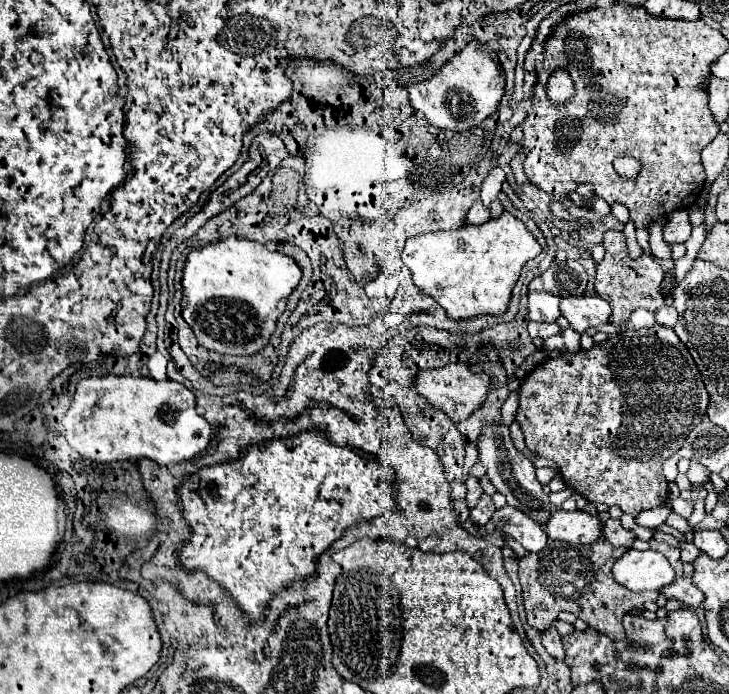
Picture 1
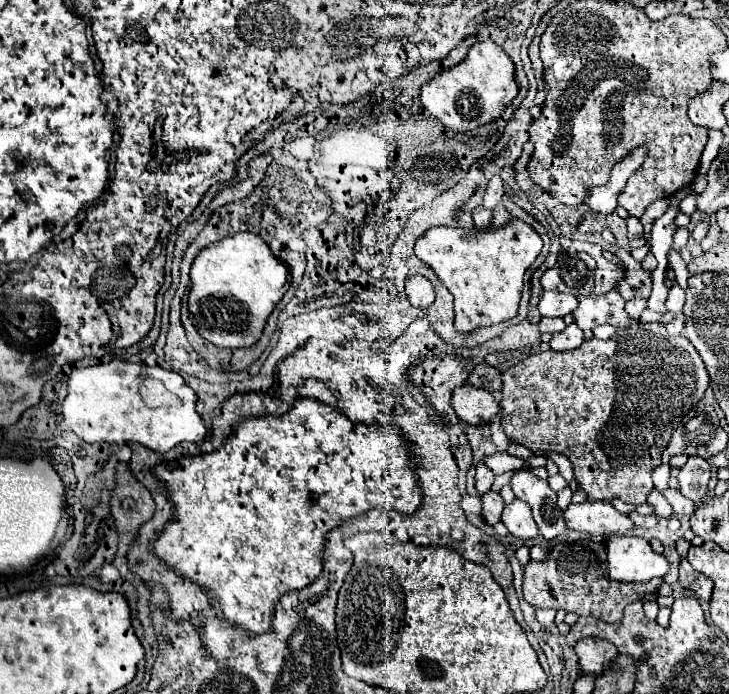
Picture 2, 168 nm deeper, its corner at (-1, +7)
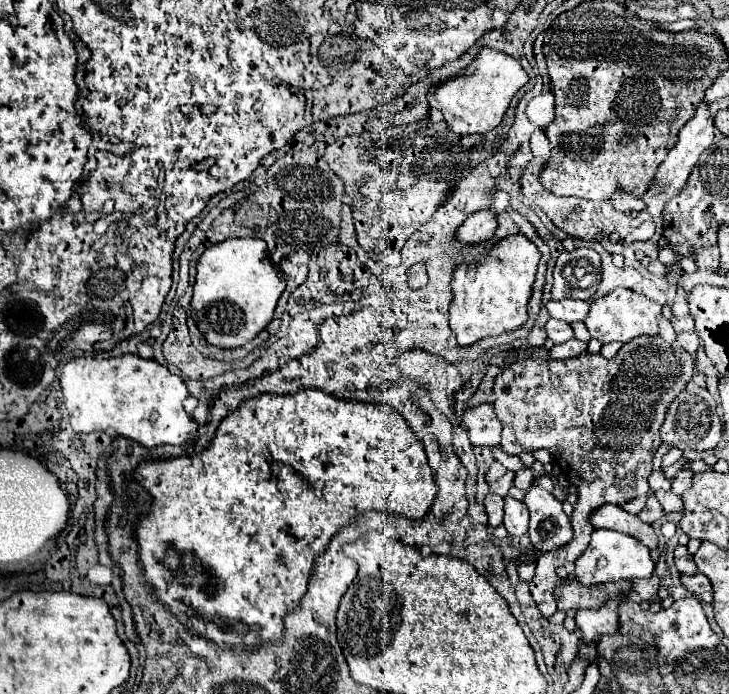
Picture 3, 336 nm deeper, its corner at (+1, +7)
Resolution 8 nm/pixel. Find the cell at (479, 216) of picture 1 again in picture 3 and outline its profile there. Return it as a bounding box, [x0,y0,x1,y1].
[456,211,496,243]

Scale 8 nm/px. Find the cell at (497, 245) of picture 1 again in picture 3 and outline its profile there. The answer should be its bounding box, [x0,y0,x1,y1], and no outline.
[450,233,538,345]

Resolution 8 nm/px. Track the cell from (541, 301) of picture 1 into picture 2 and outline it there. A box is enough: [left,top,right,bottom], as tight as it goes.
[540,291,578,317]

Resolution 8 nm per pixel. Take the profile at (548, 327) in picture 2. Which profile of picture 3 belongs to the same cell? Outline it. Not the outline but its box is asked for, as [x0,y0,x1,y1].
[546,319,574,343]

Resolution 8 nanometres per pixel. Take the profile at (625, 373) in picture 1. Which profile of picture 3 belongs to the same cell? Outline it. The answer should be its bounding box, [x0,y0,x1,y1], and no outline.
[494,335,696,617]

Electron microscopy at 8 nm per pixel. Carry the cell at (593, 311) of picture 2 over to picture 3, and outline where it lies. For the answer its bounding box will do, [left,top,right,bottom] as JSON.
[584,289,660,343]

